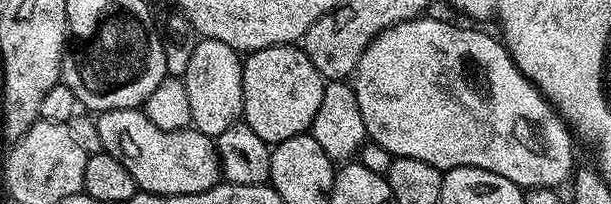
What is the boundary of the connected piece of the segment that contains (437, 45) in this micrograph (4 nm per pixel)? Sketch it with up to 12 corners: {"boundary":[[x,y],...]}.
{"boundary":[[422,16],[351,79],[392,156],[560,187],[569,128],[500,37]]}

